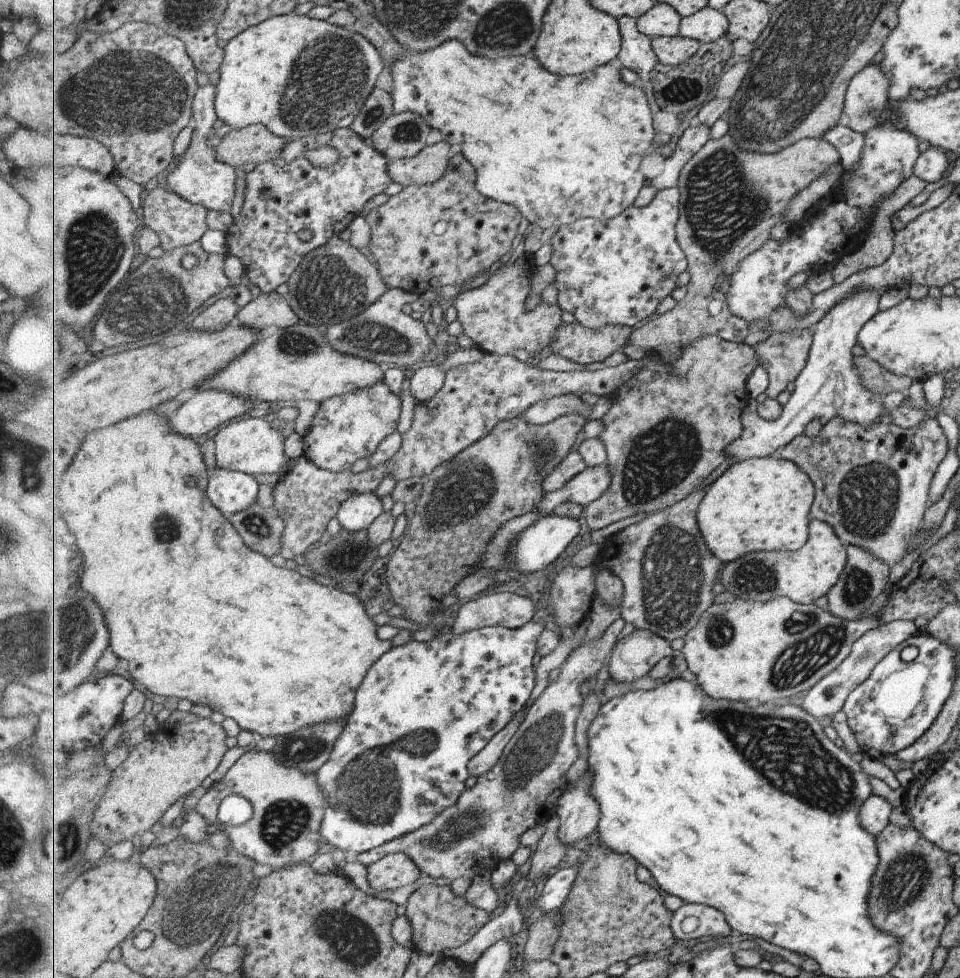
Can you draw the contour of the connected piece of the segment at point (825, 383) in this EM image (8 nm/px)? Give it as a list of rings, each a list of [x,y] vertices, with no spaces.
[[[859,290],[851,296],[845,296],[812,327],[813,336],[807,366],[794,382],[794,391],[784,406],[781,416],[774,421],[763,420],[759,416],[758,403],[750,399],[747,408],[743,410],[742,423],[744,433],[742,437],[725,448],[727,461],[731,464],[745,462],[752,458],[769,458],[778,456],[786,446],[799,435],[803,435],[805,428],[812,420],[819,420],[821,424],[830,422],[833,416],[839,416],[845,422],[855,422],[857,426],[871,426],[875,422],[890,421],[888,410],[879,402],[877,394],[865,390],[861,384],[861,376],[853,366],[851,348],[856,344],[856,336],[861,326],[877,312],[877,302],[881,294],[873,290]]]

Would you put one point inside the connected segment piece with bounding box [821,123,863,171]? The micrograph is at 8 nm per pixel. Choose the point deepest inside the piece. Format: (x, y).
(849, 144)

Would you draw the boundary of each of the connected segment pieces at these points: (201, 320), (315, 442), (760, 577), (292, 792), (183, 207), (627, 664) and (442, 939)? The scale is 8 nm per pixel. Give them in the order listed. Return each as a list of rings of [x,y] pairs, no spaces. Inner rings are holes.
[[[220,298],[202,310],[193,322],[193,327],[205,332],[223,330],[233,322],[235,316],[238,316],[239,310],[239,306],[230,298]]]
[[[385,382],[371,388],[363,388],[345,396],[334,396],[322,401],[311,422],[311,427],[302,437],[303,455],[321,470],[343,472],[357,460],[371,458],[379,442],[398,431],[403,400]]]
[[[811,519],[809,542],[795,551],[757,551],[746,554],[735,560],[735,562],[726,562],[725,568],[720,576],[720,582],[724,586],[724,590],[731,592],[737,596],[737,599],[743,600],[759,600],[759,602],[769,602],[773,598],[779,596],[787,596],[801,604],[811,604],[827,593],[831,586],[838,580],[839,574],[845,569],[847,561],[847,553],[845,545],[834,533],[834,530],[825,522]]]
[[[249,750],[229,768],[219,782],[213,784],[198,800],[196,812],[205,818],[209,830],[224,831],[229,836],[233,848],[237,852],[253,858],[255,863],[267,864],[273,869],[309,863],[318,853],[320,847],[327,844],[323,834],[321,834],[321,826],[325,820],[325,812],[329,808],[329,802],[327,802],[327,798],[325,798],[325,794],[317,782],[317,773],[305,774],[299,768],[285,766],[272,751]],[[232,794],[247,797],[253,806],[253,818],[236,827],[223,824],[218,819],[221,803]]]
[[[168,187],[151,189],[145,196],[140,209],[143,214],[144,224],[155,232],[160,239],[160,246],[166,252],[177,250],[177,248],[187,248],[205,236],[209,232],[207,215],[210,213],[205,206],[196,205],[189,202],[177,192],[171,192]]]
[[[635,628],[611,652],[608,661],[610,679],[621,684],[631,684],[647,676],[663,658],[675,657],[677,653],[662,636]]]
[[[427,879],[405,903],[414,926],[414,950],[443,952],[446,948],[461,946],[489,922],[489,912],[471,906],[464,895],[457,896],[448,885]]]

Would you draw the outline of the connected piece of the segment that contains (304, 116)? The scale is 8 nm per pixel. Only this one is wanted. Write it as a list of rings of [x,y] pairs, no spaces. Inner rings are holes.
[[[293,12],[268,18],[226,44],[215,107],[226,129],[263,124],[281,138],[350,128],[383,72],[379,50],[361,34]]]

